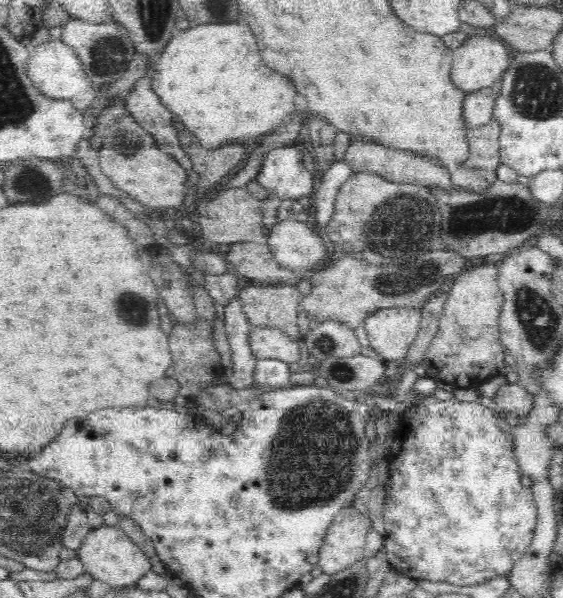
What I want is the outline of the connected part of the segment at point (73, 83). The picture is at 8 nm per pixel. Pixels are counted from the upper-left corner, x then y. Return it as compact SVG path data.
M44 42L33 50L27 62L26 74L34 86L47 97L69 99L78 111L84 110L95 99L96 86L84 72L82 61L71 46L61 42Z

